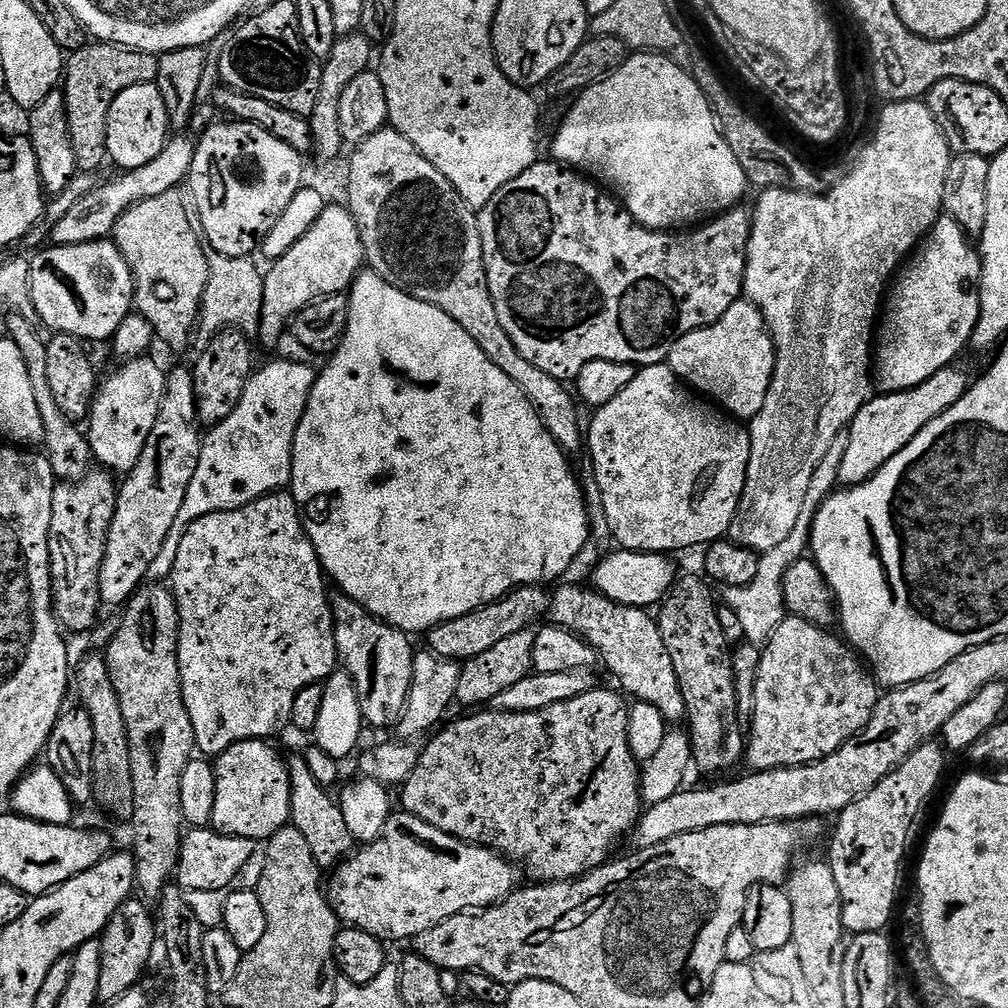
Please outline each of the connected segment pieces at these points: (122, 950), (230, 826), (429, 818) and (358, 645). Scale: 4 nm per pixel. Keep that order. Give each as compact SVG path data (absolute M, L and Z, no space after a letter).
M129 898L110 918L102 935L99 937L102 950L102 975L98 978L98 994L105 1005L111 1006L120 1000L122 994L141 983L144 971L152 960L152 951L158 948L158 920L148 908L149 905L140 898Z
M267 739L247 740L230 746L221 756L215 757L216 789L214 790L214 814L211 827L224 836L237 836L247 840L266 842L278 830L289 827L290 810L290 774L285 757L279 756L271 748Z
M597 686L593 692L578 694L574 698L570 698L570 702L558 702L554 706L546 706L546 710L541 712L476 710L473 711L476 712L473 716L464 716L461 720L454 721L453 724L445 723L431 737L433 740L428 745L423 745L418 762L414 766L414 772L399 789L400 800L404 803L401 804L403 811L422 818L422 822L430 822L430 826L434 826L454 838L464 840L467 844L478 844L482 848L491 848L493 852L498 852L509 861L519 865L522 872L522 867L524 867L525 874L532 882L575 880L585 876L587 872L592 872L603 864L609 863L614 856L612 851L619 846L620 839L623 836L625 839L631 833L632 829L636 827L636 821L642 815L640 794L642 768L636 755L630 750L628 741L629 705L624 704L625 697L619 691L616 692L611 692L604 686Z
M343 594L331 597L332 621L334 622L334 642L336 643L336 658L339 667L350 674L350 678L356 687L358 694L358 706L364 715L365 725L371 728L388 728L399 725L400 716L404 713L404 707L410 694L410 682L412 681L412 661L414 659L414 647L410 641L409 633L401 632L393 628L391 624L385 624L379 616L371 616L358 602L354 602Z

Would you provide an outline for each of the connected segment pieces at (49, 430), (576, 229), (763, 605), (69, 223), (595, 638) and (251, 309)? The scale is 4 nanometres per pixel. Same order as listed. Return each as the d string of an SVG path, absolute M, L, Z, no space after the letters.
M15 314L8 316L9 332L7 339L18 346L18 354L22 354L22 362L26 362L26 374L30 374L30 386L34 390L34 402L38 402L38 411L42 413L42 430L44 442L43 455L47 456L50 466L54 470L57 481L75 482L84 476L93 467L92 448L88 444L88 437L78 429L77 421L66 418L58 410L58 402L54 402L54 390L50 390L50 377L46 363L47 343L36 333L37 329L26 322L21 316Z
M551 159L543 160L532 164L530 170L518 174L514 182L506 182L506 186L502 186L498 194L494 194L494 198L490 198L490 202L486 202L486 206L478 212L490 298L494 298L494 310L498 310L498 322L502 322L502 330L510 334L510 342L514 342L518 354L522 354L526 362L538 366L538 370L546 370L546 374L550 374L561 382L575 381L582 366L586 366L586 362L605 360L606 362L626 362L637 366L662 364L667 361L670 350L674 342L678 342L678 338L718 322L718 318L722 318L722 314L730 310L733 302L741 299L752 229L752 213L747 207L744 209L744 206L737 206L728 212L721 212L719 216L709 219L707 223L695 230L657 232L642 227L622 207L619 200L609 195L603 187L593 183L589 177Z
M847 430L840 432L838 438L834 438L830 450L826 450L822 462L818 462L818 470L814 470L814 478L810 478L810 490L806 490L806 502L802 506L802 514L798 514L798 522L795 524L794 530L790 530L789 536L781 544L774 546L774 550L760 556L758 574L754 578L754 582L750 582L746 586L723 589L723 603L728 605L730 610L734 610L735 614L738 614L738 619L742 622L745 631L744 639L749 644L757 646L767 644L768 639L774 634L774 630L778 630L778 626L785 618L784 579L786 570L790 570L793 562L801 559L809 551L812 523L824 501L837 491L842 470L842 458L846 455L846 446L850 446L850 434Z
M176 134L164 145L164 152L154 158L154 162L146 162L146 166L138 166L125 174L120 174L117 180L101 182L98 187L86 194L86 198L74 202L70 211L62 217L62 222L51 225L50 240L53 245L81 244L103 240L113 235L118 218L126 210L130 210L138 202L146 202L146 198L158 198L158 194L175 192L183 185L194 166L196 140L188 134Z
M563 584L550 596L547 615L550 620L552 616L551 623L582 637L596 651L599 663L604 663L609 674L621 684L619 687L629 697L633 696L633 701L658 706L669 722L683 721L688 715L686 702L678 686L678 674L674 674L674 662L670 662L670 650L666 650L666 642L662 642L657 617L643 608L622 606L603 596L595 587Z
M205 247L208 278L203 292L203 305L194 334L194 346L203 351L205 346L226 328L235 328L245 335L252 336L259 331L264 276L249 257L218 254L213 248Z

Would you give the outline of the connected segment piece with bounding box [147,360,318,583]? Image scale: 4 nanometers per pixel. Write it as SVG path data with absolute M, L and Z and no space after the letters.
M276 360L253 373L234 413L213 425L201 443L198 468L186 492L185 501L174 518L162 549L147 571L149 583L161 583L171 577L184 531L199 517L241 508L291 485L294 434L305 413L306 402L317 375L315 367L298 360Z

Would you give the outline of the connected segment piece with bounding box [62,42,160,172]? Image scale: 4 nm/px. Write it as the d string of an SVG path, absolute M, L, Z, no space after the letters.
M90 42L82 50L67 57L62 91L70 126L70 142L74 146L74 158L79 171L100 172L103 169L103 164L108 160L106 130L114 98L118 98L122 90L130 90L130 86L155 82L159 61L157 53L140 52L137 48L123 48L121 44L103 42Z

